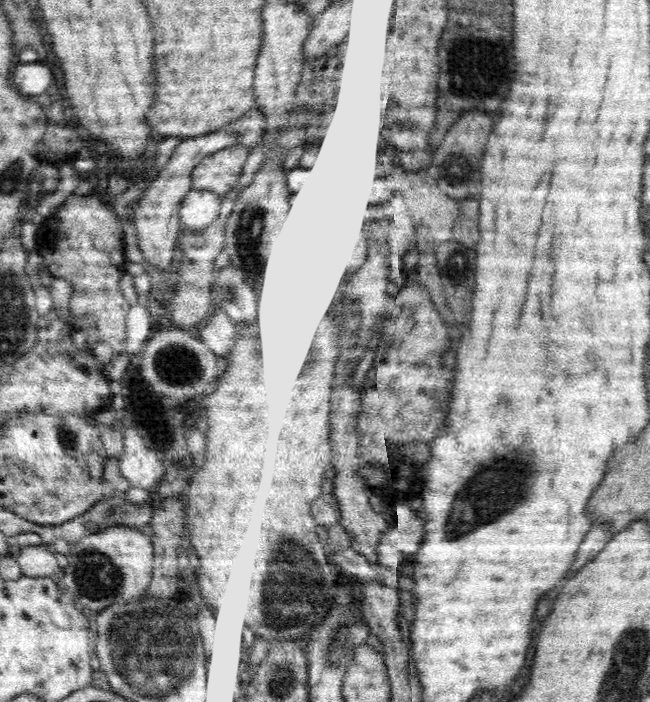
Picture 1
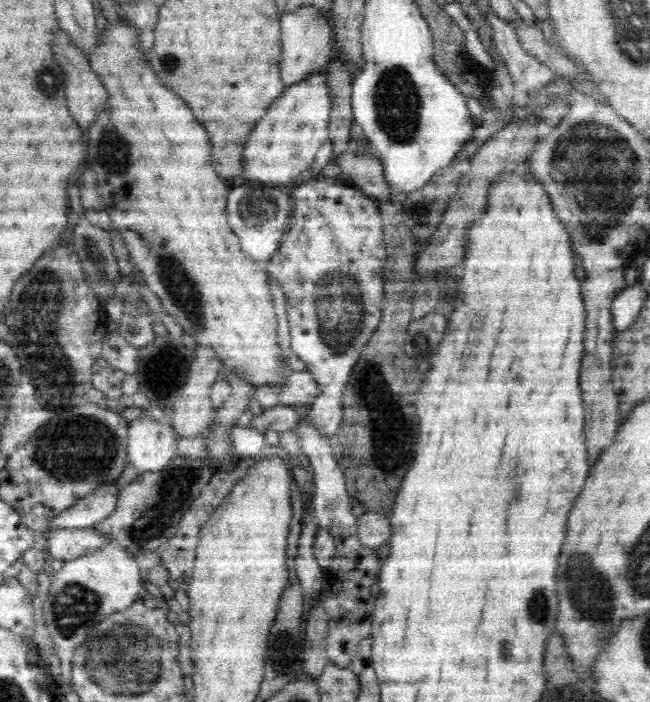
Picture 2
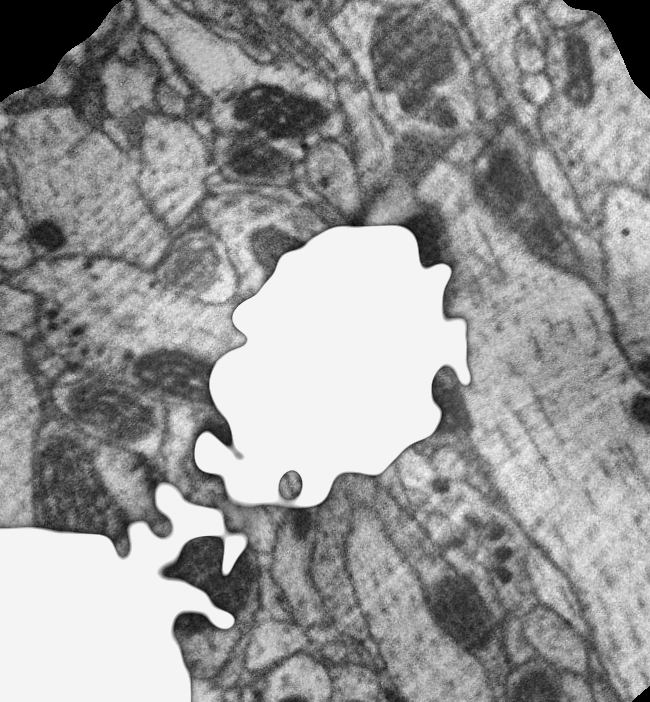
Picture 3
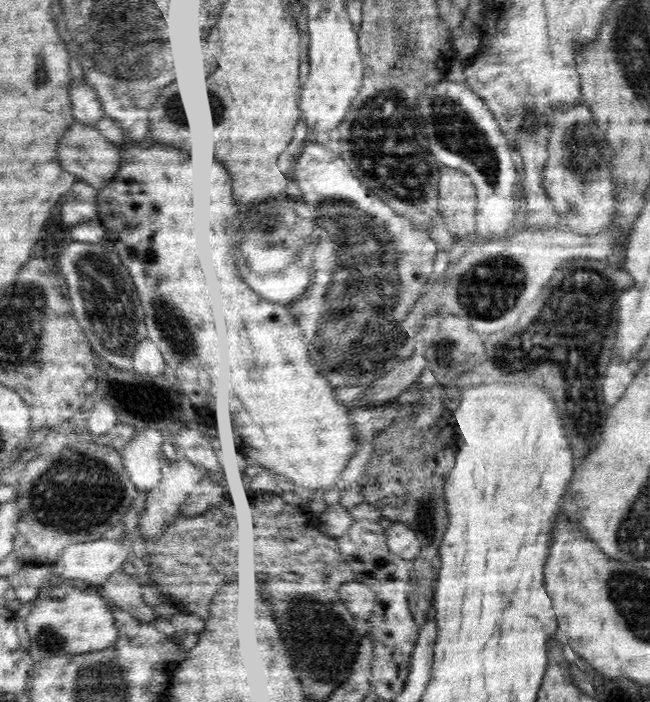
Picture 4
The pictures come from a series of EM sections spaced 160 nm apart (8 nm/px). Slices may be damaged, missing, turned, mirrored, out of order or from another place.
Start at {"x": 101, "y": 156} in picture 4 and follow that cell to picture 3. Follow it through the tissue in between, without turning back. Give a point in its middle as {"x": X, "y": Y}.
{"x": 8, "y": 308}

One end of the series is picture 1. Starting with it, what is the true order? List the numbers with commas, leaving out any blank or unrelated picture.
1, 2, 3, 4

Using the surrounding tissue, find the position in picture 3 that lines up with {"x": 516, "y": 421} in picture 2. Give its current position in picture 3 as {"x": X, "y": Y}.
{"x": 531, "y": 306}

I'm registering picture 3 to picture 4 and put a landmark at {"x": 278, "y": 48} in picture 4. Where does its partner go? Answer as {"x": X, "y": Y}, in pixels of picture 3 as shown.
{"x": 97, "y": 167}

